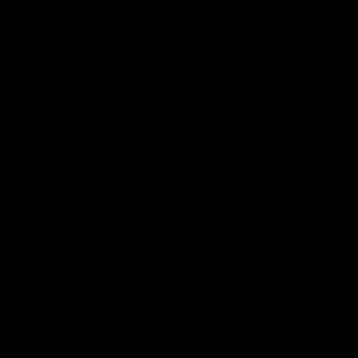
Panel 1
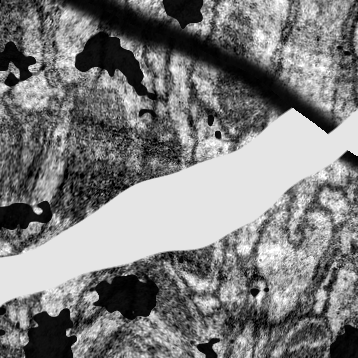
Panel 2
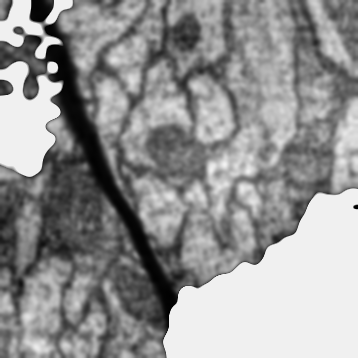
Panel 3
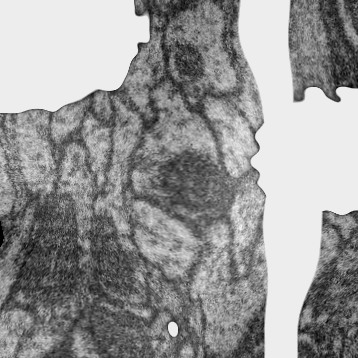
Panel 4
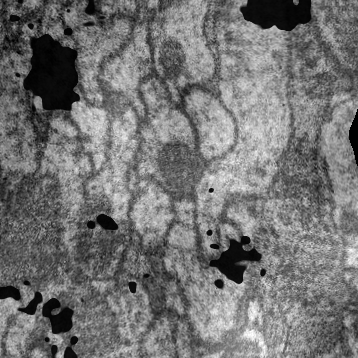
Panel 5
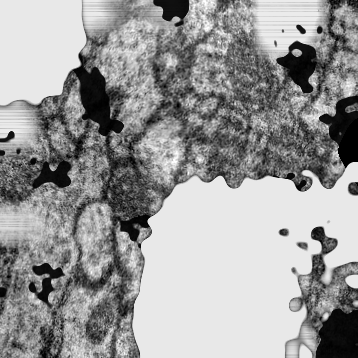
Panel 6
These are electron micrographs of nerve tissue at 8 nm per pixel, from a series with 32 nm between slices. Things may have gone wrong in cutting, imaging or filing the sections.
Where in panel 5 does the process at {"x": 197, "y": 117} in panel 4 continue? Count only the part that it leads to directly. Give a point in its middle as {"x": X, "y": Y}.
{"x": 168, "y": 157}

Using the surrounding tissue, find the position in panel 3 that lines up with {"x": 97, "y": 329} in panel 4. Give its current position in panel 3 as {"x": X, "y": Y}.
{"x": 121, "y": 287}

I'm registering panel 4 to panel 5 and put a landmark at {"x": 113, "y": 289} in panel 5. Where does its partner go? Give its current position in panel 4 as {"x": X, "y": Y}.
{"x": 146, "y": 314}

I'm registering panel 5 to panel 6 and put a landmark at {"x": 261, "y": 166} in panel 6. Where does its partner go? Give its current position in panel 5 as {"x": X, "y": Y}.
{"x": 58, "y": 242}

